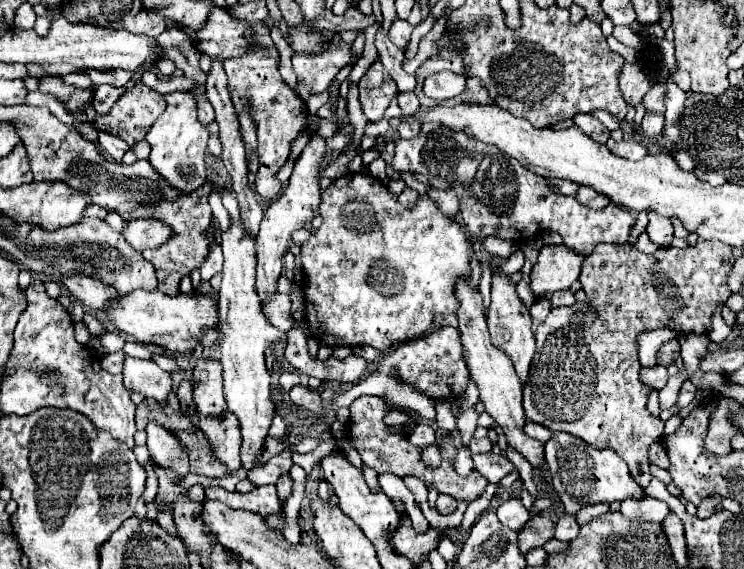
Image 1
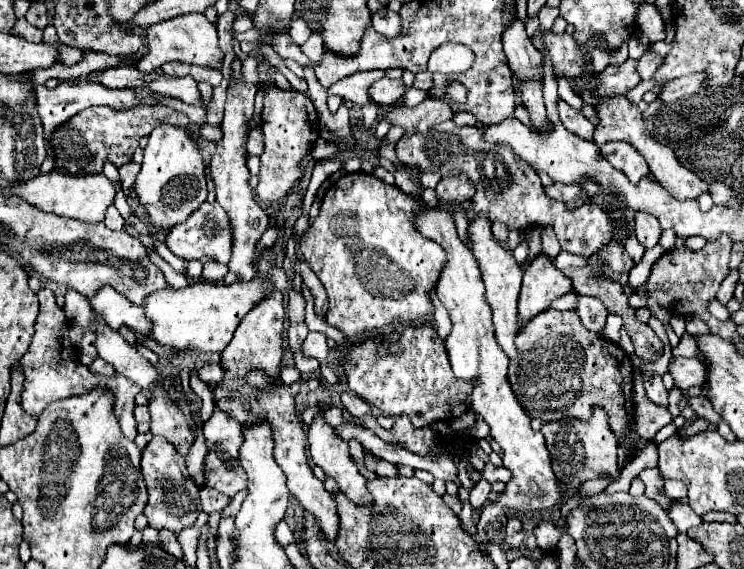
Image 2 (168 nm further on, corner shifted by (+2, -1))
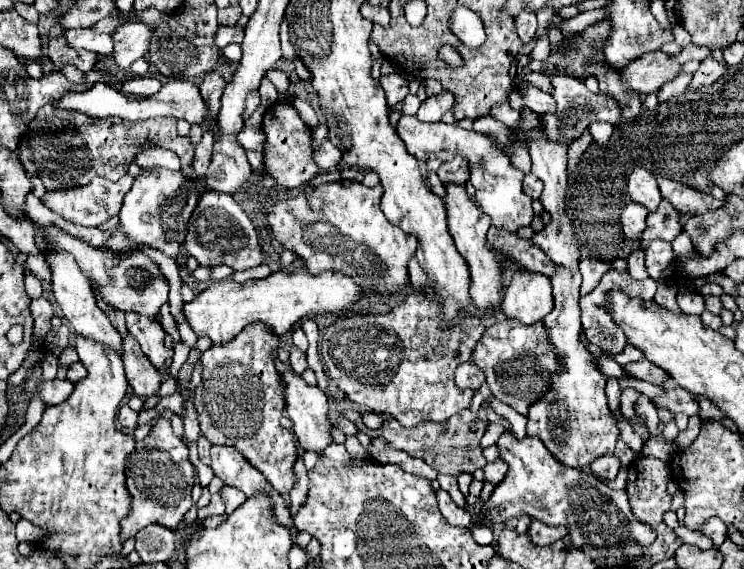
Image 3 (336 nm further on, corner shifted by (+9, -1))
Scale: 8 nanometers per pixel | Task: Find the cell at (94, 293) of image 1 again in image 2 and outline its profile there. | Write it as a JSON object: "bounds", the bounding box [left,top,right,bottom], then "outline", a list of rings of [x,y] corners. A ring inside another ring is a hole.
{"bounds":[87,285,149,335],"outline":[[[109,285],[101,287],[95,295],[87,297],[87,301],[93,305],[95,313],[101,315],[103,321],[115,331],[119,331],[121,325],[129,325],[139,333],[149,335],[149,321],[145,321],[141,305],[135,305],[127,297],[121,297],[121,293],[117,293]]]}

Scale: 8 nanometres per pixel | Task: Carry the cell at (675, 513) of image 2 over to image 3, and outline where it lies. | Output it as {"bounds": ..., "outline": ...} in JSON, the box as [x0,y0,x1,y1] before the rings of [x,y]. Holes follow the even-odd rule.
{"bounds":[702,519,728,549],"outline":[[[718,519],[708,521],[708,523],[702,527],[702,531],[704,531],[704,535],[708,535],[708,537],[712,539],[712,543],[714,543],[716,549],[720,549],[720,545],[728,539],[726,525],[722,525],[722,521],[718,521]]]}

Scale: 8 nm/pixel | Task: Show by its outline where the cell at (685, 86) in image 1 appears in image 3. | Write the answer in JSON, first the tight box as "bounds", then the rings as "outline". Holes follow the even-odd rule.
{"bounds":[690,57,726,89],"outline":[[[708,57],[700,63],[700,69],[694,73],[694,79],[690,83],[690,89],[700,89],[704,85],[712,85],[716,79],[720,79],[726,73],[726,65],[718,63],[716,59]]]}

